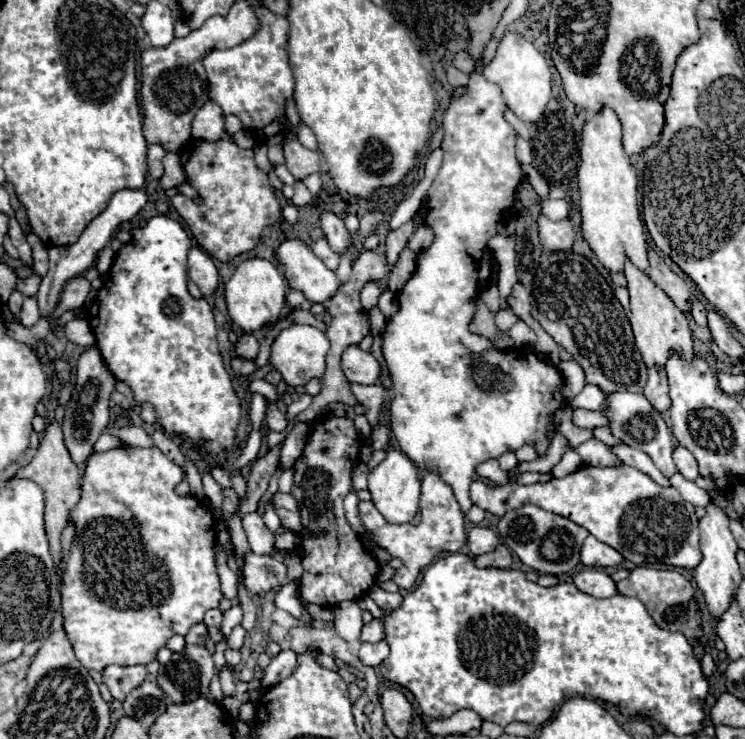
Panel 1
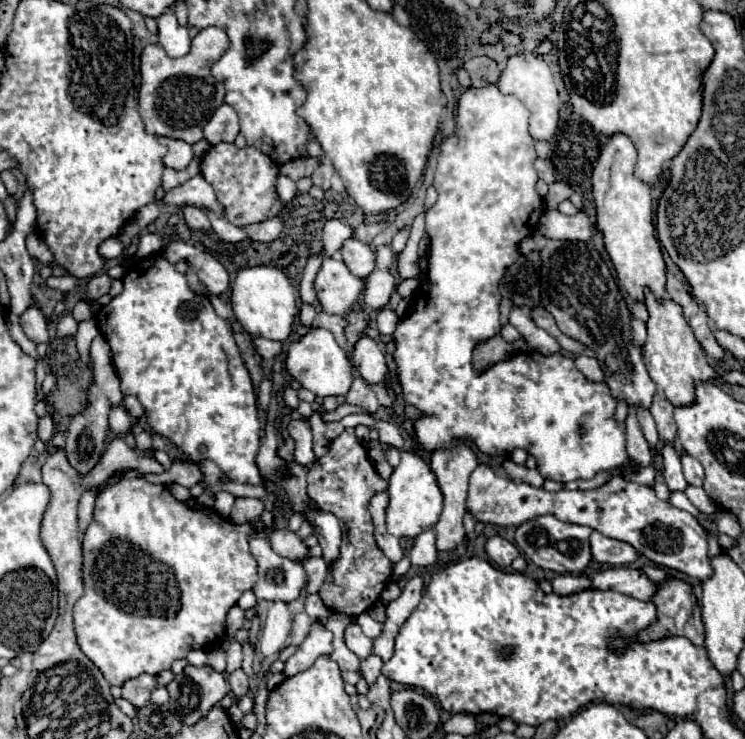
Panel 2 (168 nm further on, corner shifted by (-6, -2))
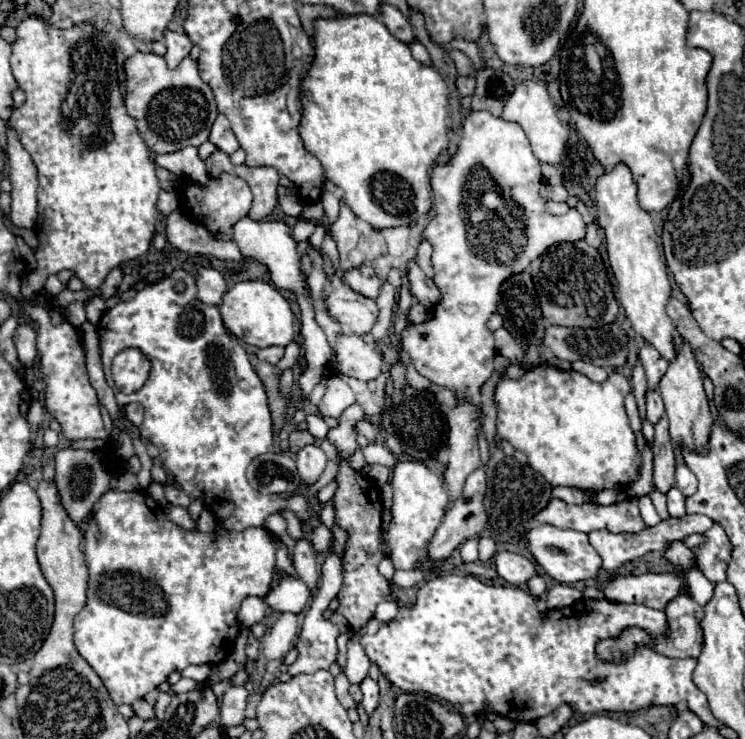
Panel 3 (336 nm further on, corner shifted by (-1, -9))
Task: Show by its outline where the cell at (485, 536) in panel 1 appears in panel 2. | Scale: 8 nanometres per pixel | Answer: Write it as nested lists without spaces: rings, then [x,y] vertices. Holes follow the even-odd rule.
[[[492,537],[492,539],[488,539],[488,543],[486,543],[486,553],[488,553],[488,557],[496,563],[496,565],[500,565],[500,567],[510,567],[510,563],[516,559],[516,557],[520,557],[520,551],[516,549],[516,545],[514,543],[510,543],[510,541],[506,541],[506,539],[502,539],[502,537]]]

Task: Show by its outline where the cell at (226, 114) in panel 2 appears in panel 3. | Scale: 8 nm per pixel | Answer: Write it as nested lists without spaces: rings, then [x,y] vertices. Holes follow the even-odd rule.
[[[219,114],[215,124],[211,126],[209,142],[215,144],[215,148],[225,152],[225,154],[233,154],[239,148],[239,142],[237,142],[237,138],[235,138],[235,134],[231,130],[231,124],[223,114]]]

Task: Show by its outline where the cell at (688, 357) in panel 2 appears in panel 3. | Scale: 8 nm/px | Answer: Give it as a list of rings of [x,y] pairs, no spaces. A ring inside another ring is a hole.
[[[675,334],[673,344],[675,344],[677,356],[669,362],[669,368],[661,376],[657,390],[665,402],[665,414],[669,418],[671,436],[673,436],[675,446],[687,446],[691,450],[703,452],[707,438],[709,438],[709,428],[713,424],[713,418],[709,412],[709,402],[707,402],[705,390],[703,390],[703,376],[701,376],[697,360],[691,352],[691,346],[679,334]]]

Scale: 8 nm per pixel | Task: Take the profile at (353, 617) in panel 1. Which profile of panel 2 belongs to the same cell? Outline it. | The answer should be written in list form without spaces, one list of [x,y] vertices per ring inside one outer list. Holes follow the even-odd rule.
[[[350,623],[350,625],[346,627],[344,637],[346,637],[348,649],[354,651],[360,661],[364,661],[366,657],[372,655],[372,639],[368,639],[368,637],[362,633],[362,629],[360,629],[358,623]]]

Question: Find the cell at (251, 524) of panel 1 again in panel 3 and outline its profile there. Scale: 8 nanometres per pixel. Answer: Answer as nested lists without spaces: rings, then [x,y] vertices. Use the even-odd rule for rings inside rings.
[[[297,540],[295,550],[293,550],[293,568],[295,568],[297,576],[301,580],[305,580],[305,584],[309,584],[309,588],[317,586],[319,568],[317,568],[317,560],[311,552],[309,540]]]

